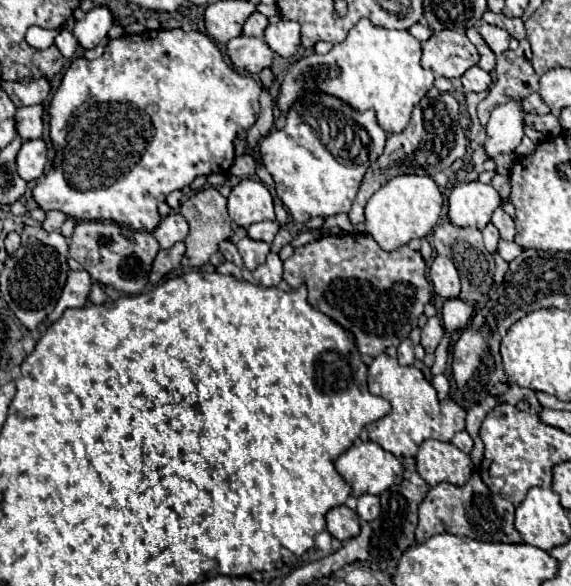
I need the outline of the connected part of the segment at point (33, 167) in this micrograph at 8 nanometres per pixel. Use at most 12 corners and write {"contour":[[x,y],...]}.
{"contour":[[26,140],[16,156],[18,174],[30,182],[44,174],[48,146]]}

